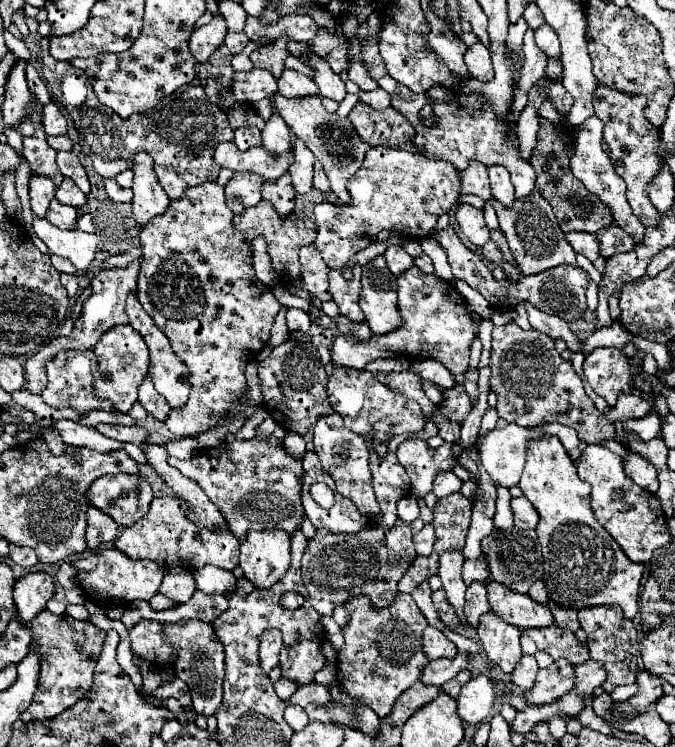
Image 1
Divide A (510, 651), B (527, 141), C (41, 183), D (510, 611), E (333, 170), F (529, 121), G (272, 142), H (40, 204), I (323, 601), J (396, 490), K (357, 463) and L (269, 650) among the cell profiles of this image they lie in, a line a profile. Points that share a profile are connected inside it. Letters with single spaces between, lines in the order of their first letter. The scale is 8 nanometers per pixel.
A
B F
C H
D
E
G
I
J
K
L

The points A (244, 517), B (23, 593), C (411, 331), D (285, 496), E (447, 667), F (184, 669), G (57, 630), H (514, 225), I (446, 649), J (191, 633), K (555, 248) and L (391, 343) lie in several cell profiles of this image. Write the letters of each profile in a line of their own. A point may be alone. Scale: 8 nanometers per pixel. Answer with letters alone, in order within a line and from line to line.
A D
B
C L
E
F J
G
H K
I

